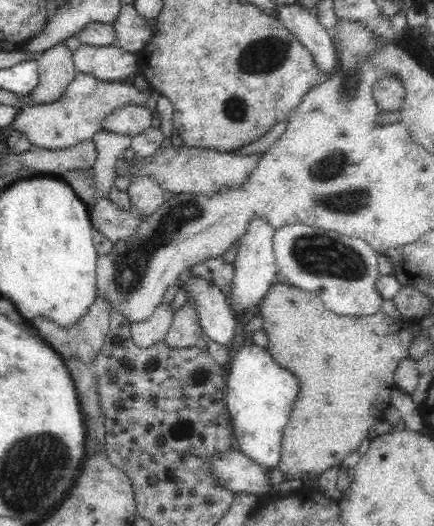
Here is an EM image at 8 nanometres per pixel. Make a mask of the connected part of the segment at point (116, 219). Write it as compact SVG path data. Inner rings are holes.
M107 197L98 201L89 214L93 227L114 244L135 236L141 224L132 212L118 208Z

